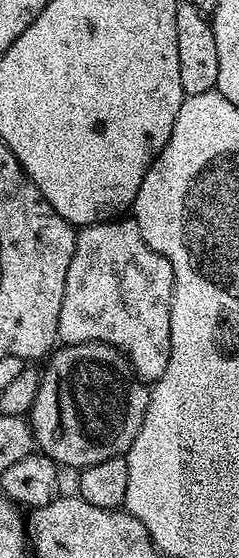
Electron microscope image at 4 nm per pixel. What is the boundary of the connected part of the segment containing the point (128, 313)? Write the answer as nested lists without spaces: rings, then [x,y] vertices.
[[[113,219],[83,226],[76,235],[70,271],[66,271],[59,340],[65,345],[91,341],[113,345],[127,357],[139,380],[157,381],[170,363],[172,288],[172,265],[145,243],[135,221]]]

